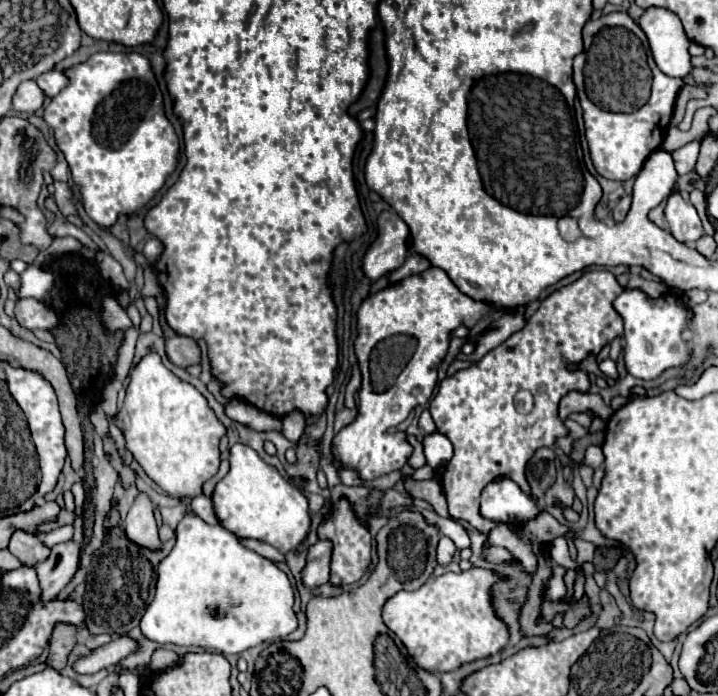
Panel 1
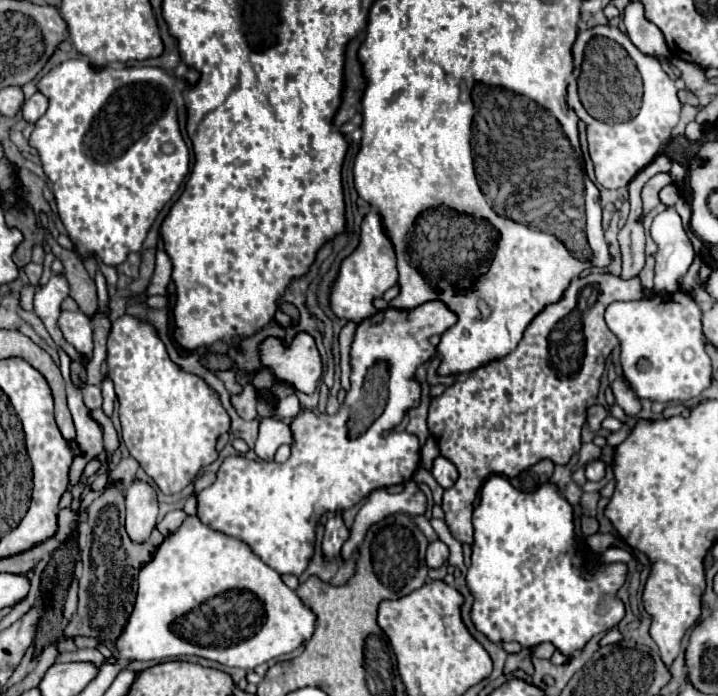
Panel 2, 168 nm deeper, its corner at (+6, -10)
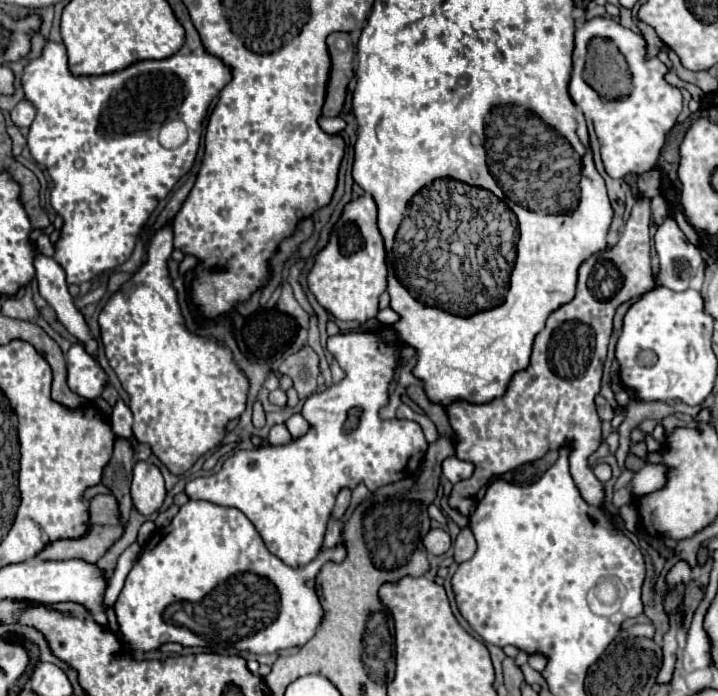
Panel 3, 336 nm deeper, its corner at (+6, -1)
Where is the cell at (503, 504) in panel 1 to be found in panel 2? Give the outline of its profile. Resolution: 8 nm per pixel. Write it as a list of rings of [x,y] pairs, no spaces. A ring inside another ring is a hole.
[[[499,475],[489,477],[481,489],[481,503],[473,511],[473,527],[473,557],[467,571],[467,585],[475,595],[471,617],[475,627],[491,641],[519,641],[523,647],[551,641],[567,659],[571,659],[571,655],[583,649],[593,635],[605,633],[623,619],[625,607],[613,595],[625,583],[627,567],[623,563],[613,563],[601,567],[591,579],[581,577],[585,559],[575,549],[573,509],[557,493],[555,485],[545,483],[533,493],[523,493]],[[599,605],[605,605],[607,609],[599,613]]]

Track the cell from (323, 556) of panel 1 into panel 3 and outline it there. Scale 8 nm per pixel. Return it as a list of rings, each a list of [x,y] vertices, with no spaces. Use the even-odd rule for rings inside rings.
[[[343,488],[339,494],[337,494],[337,504],[335,504],[335,510],[333,510],[333,516],[335,518],[341,518],[349,506],[349,500],[351,500],[351,490],[349,488]]]

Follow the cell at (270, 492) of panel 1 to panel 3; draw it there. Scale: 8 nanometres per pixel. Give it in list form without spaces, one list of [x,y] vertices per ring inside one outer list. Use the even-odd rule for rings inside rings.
[[[385,326],[379,334],[347,332],[331,336],[327,340],[327,350],[347,376],[323,394],[307,398],[301,414],[311,424],[311,430],[305,436],[285,446],[237,450],[223,462],[217,474],[195,478],[187,482],[185,488],[191,500],[237,506],[253,522],[267,550],[291,568],[305,566],[319,554],[327,520],[341,488],[355,488],[362,482],[373,492],[385,484],[415,476],[427,452],[427,440],[419,424],[411,420],[383,420],[381,450],[379,444],[377,448],[363,448],[361,444],[361,436],[369,436],[377,430],[377,414],[389,400],[387,386],[393,380],[397,358],[411,358],[415,354],[413,348],[401,346],[395,332]],[[351,408],[361,410],[361,422],[353,432],[345,432],[343,424]]]

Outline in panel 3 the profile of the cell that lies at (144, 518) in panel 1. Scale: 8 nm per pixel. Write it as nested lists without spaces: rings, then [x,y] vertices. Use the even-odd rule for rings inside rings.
[[[139,460],[133,468],[133,484],[131,484],[131,498],[135,508],[149,516],[157,512],[167,496],[165,480],[155,464]]]

